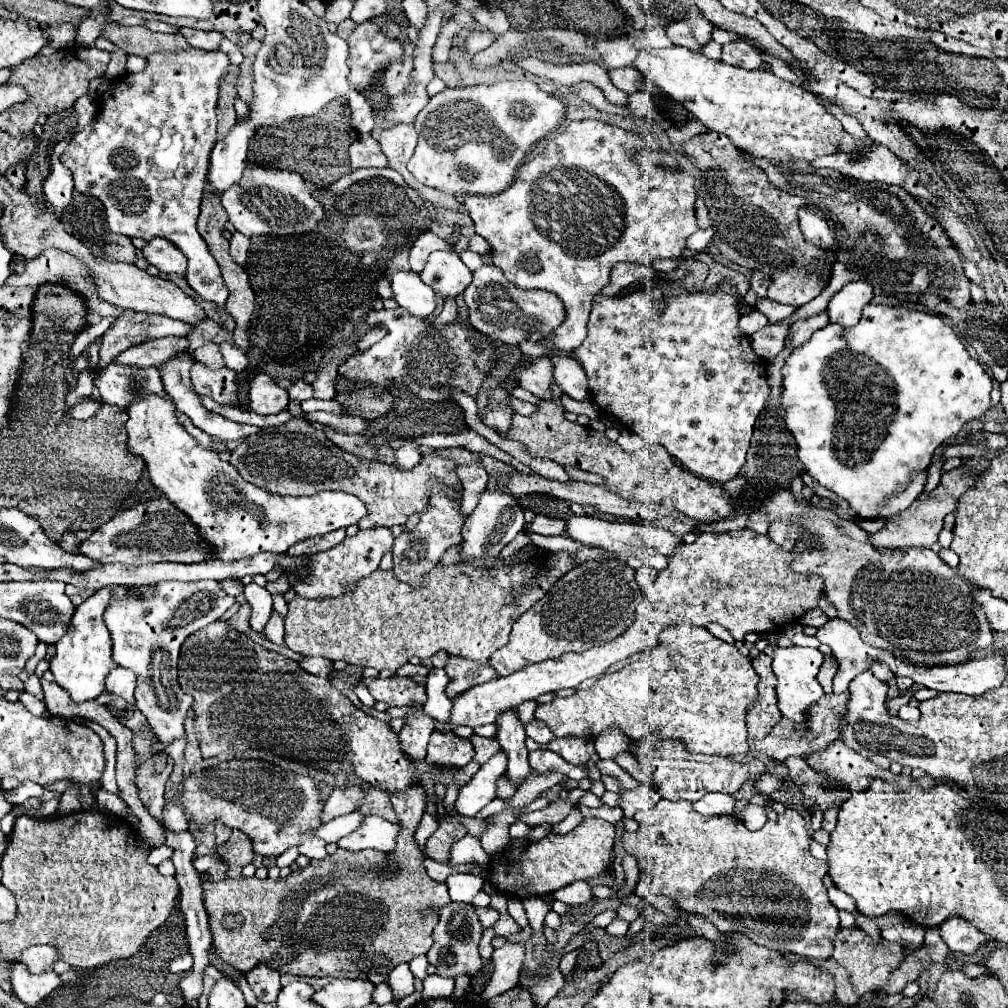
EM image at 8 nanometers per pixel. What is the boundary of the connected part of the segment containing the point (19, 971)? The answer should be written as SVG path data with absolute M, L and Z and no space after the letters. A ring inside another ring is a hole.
M11 962L9 966L9 980L11 980L13 992L27 1006L37 1006L39 1000L49 996L61 984L61 978L53 970L43 974L33 974L27 968L21 968L21 964L17 962Z

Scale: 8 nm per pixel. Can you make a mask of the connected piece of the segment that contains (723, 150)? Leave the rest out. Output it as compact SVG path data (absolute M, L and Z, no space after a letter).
M705 132L685 142L683 148L705 170L701 174L701 192L709 208L717 248L743 268L767 272L771 276L767 296L781 304L799 308L821 294L837 256L805 242L797 212L807 202L773 186L767 174L759 166L749 164L725 134Z

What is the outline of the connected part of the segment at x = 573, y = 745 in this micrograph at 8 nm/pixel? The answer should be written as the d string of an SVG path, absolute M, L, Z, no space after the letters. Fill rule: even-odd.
M565 736L565 738L555 738L549 744L535 744L529 738L525 740L526 748L529 750L553 750L559 756L563 756L569 764L585 764L591 754L595 752L595 740L593 738L575 738L575 736Z

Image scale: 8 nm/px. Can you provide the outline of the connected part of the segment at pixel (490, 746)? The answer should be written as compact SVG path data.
M473 734L469 740L471 740L473 746L475 746L475 752L477 752L477 754L475 754L475 760L477 760L479 764L485 764L495 752L501 750L499 740L495 740L495 738L483 738L483 736Z

